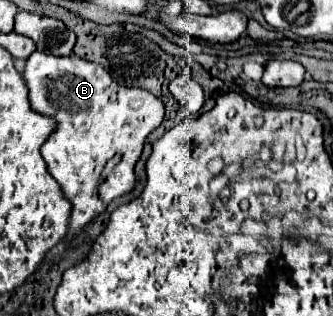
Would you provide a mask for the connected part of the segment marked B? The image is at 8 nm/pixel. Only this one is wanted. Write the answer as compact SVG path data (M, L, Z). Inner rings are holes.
M35 51L25 61L23 79L29 89L31 109L57 123L41 147L41 157L47 163L49 175L59 183L65 199L71 203L69 229L61 241L61 245L69 245L87 223L105 213L113 199L135 187L133 169L147 135L163 121L163 103L145 89L115 83L101 65L77 55L57 57ZM115 155L121 155L121 159L113 173L103 179L103 169Z

